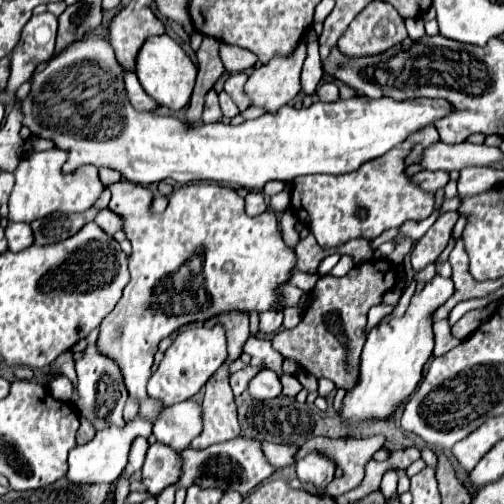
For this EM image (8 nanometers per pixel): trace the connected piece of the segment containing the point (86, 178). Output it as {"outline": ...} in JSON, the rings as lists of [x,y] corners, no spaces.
{"outline":[[[50,148],[46,152],[32,154],[22,158],[18,170],[14,172],[16,184],[8,200],[10,220],[12,222],[34,222],[38,218],[50,216],[52,212],[86,212],[102,194],[104,186],[98,178],[96,166],[82,166],[72,174],[62,174],[62,164],[66,162],[66,152]]]}

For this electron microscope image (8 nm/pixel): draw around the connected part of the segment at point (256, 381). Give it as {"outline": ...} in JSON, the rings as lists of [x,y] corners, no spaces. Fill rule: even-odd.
{"outline":[[[260,370],[252,380],[250,380],[250,394],[256,400],[268,400],[276,398],[282,392],[282,384],[278,376],[272,370]]]}

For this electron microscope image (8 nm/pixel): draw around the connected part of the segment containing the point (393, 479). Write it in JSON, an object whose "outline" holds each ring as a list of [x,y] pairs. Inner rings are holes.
{"outline":[[[394,470],[388,471],[382,478],[380,490],[386,503],[397,495],[398,475]]]}

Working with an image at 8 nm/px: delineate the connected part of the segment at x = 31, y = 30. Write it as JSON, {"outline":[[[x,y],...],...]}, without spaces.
{"outline":[[[50,12],[32,16],[24,26],[20,42],[10,54],[12,74],[8,80],[8,94],[14,94],[16,88],[28,82],[38,64],[48,62],[54,56],[54,40],[56,40],[58,18]]]}

